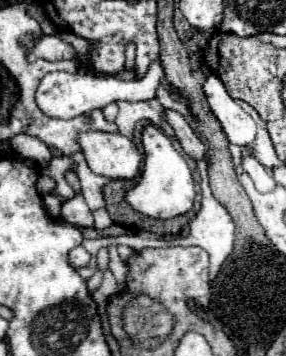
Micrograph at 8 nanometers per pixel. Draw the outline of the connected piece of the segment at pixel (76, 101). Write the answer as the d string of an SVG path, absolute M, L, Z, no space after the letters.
M160 61L152 63L146 77L140 81L122 81L120 77L112 77L112 75L96 75L96 73L48 73L36 91L36 103L40 107L42 113L46 113L48 117L56 117L56 119L72 119L78 117L82 113L94 111L94 109L102 109L106 105L110 105L112 101L148 101L156 97L156 89L158 85L164 83L164 71Z

